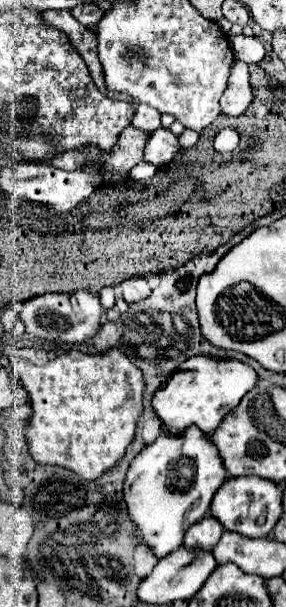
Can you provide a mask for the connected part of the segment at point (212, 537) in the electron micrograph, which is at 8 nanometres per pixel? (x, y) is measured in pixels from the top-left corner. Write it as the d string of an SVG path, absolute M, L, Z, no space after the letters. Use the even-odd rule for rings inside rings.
M207 515L197 525L191 525L185 533L185 547L201 547L201 549L213 549L215 543L223 535L223 525L215 521L215 517Z

